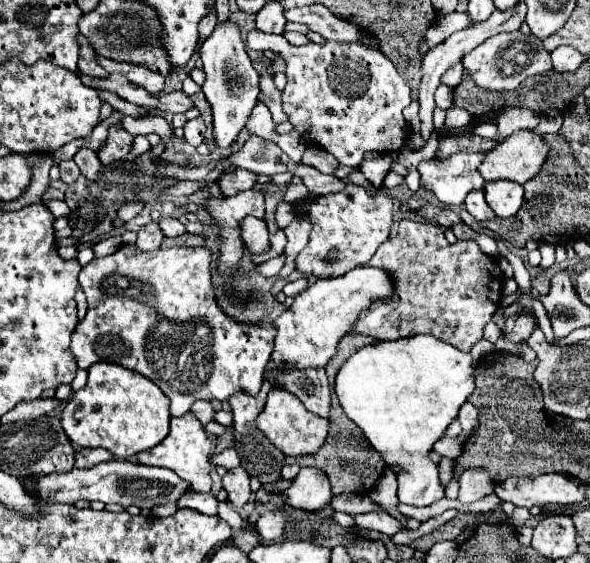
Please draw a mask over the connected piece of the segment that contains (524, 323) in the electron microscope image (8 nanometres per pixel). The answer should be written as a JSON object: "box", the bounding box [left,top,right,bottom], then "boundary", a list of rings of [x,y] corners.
{"box":[505,309,535,343],"boundary":[[[523,309],[523,311],[519,313],[519,317],[515,319],[515,327],[513,327],[513,331],[507,333],[505,339],[509,339],[511,343],[523,341],[523,339],[527,339],[527,337],[531,335],[533,327],[535,327],[535,315],[533,315],[529,309]]]}

